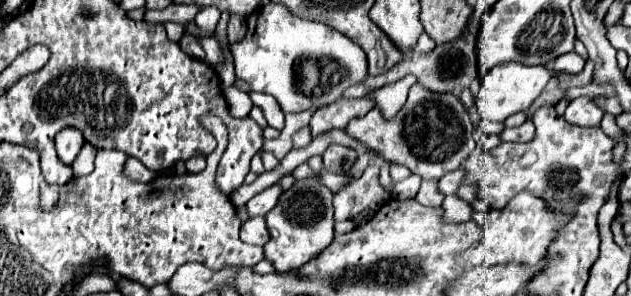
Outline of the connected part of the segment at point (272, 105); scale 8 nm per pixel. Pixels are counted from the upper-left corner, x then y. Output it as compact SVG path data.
M251 92L249 96L251 96L253 104L263 110L265 120L269 122L269 126L273 126L277 130L283 130L283 126L285 126L285 114L281 112L277 100L273 96L269 96L269 94L257 94L257 92Z

